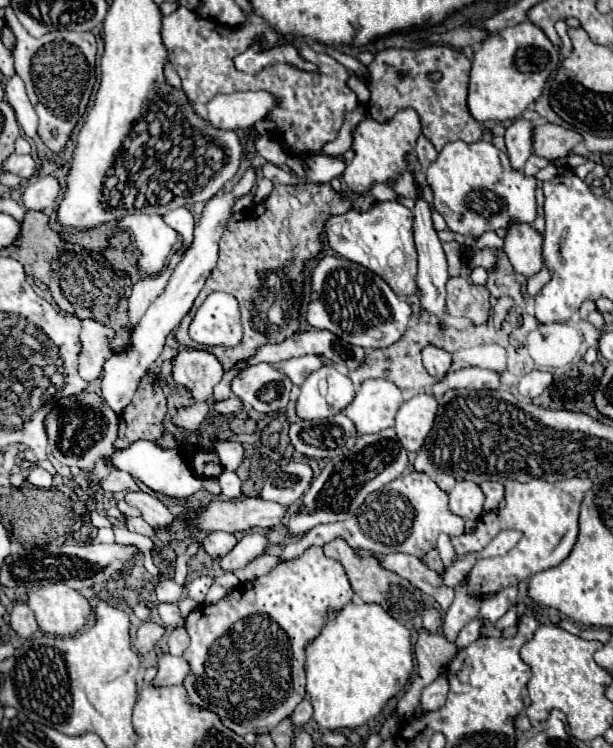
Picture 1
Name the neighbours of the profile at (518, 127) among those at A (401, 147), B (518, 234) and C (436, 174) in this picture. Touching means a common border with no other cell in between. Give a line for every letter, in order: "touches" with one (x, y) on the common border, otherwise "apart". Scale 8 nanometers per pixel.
A: apart
B: apart
C: touches (510, 164)

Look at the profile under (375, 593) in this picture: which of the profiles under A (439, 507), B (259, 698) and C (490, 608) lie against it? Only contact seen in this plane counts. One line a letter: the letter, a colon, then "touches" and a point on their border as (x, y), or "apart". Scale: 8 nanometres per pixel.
A: touches (341, 539)
B: touches (343, 567)
C: apart

